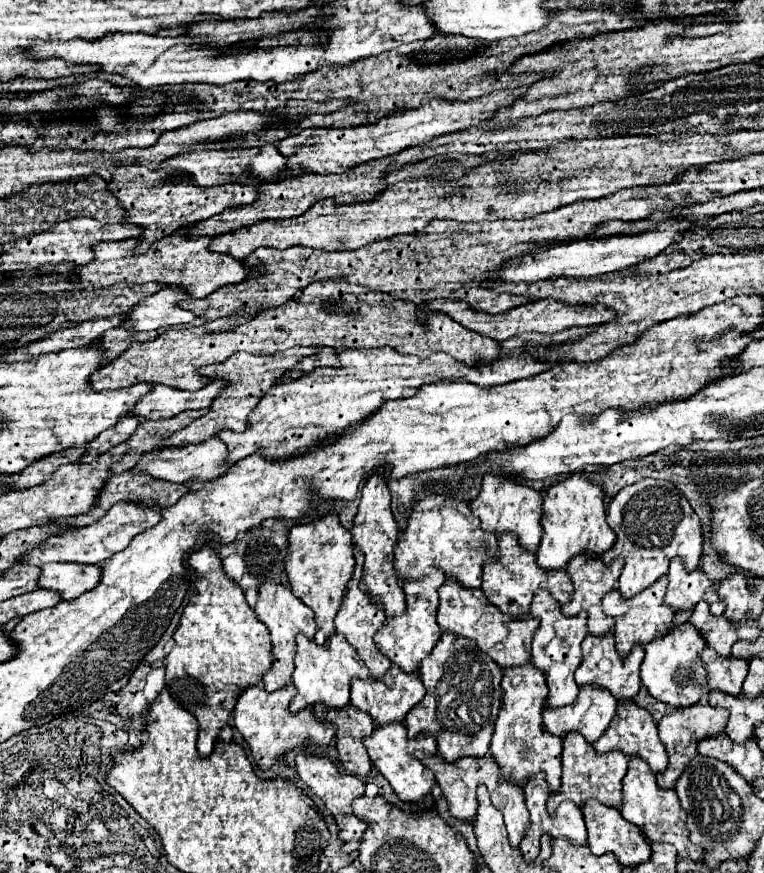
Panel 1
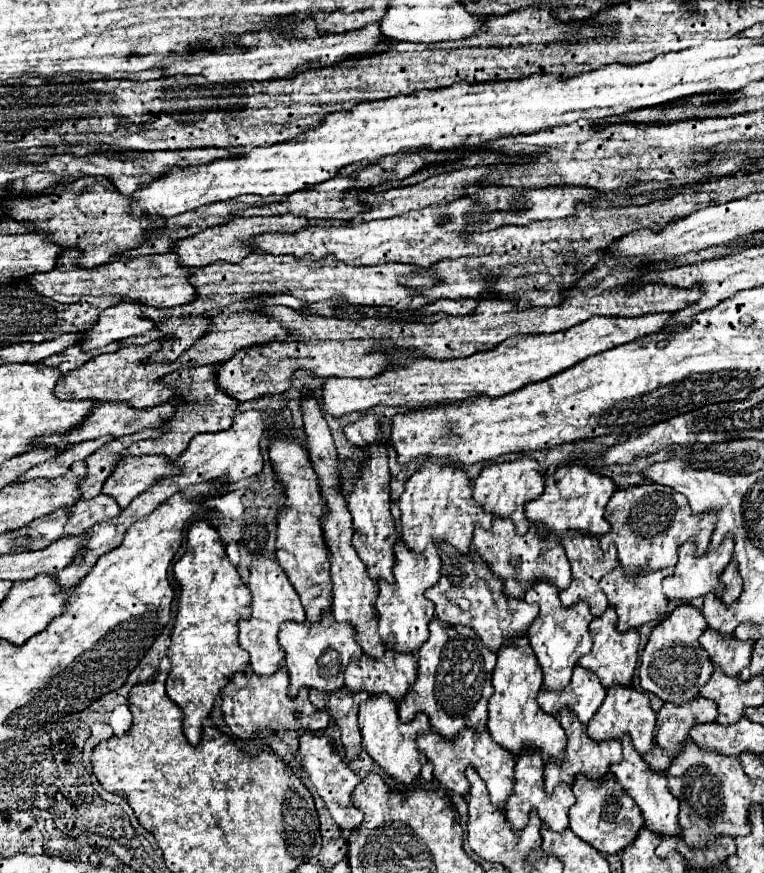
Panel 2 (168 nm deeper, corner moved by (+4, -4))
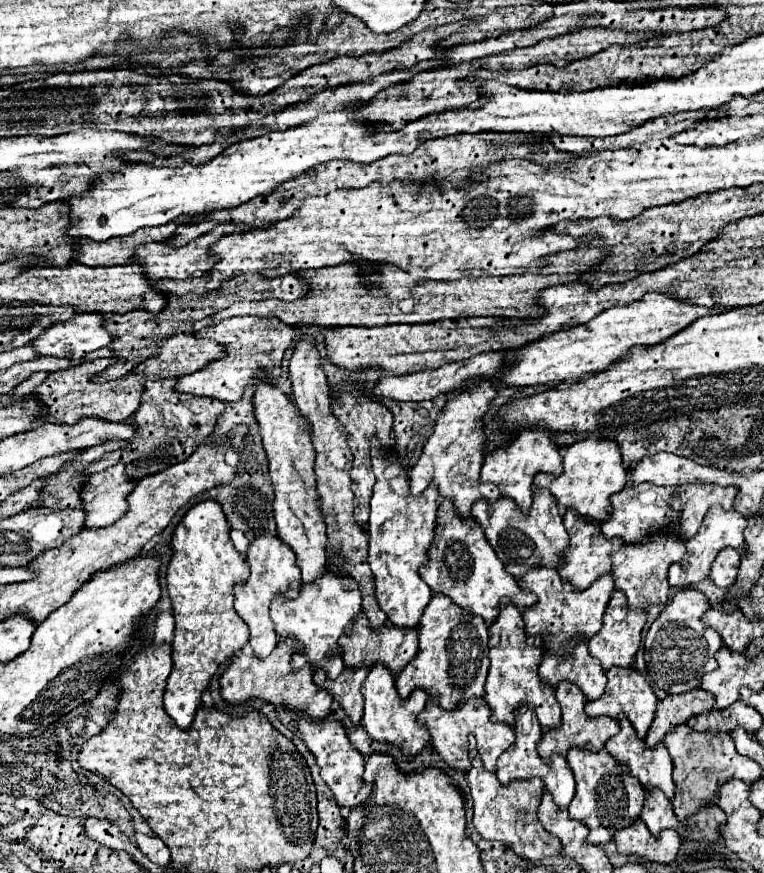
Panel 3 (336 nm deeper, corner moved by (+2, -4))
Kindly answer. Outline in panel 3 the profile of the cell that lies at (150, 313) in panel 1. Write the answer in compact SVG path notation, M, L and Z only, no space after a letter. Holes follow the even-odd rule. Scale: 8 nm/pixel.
M76 314L70 320L52 324L30 344L34 346L34 352L38 356L78 360L112 342L112 338L108 336L102 324L104 324L104 316Z

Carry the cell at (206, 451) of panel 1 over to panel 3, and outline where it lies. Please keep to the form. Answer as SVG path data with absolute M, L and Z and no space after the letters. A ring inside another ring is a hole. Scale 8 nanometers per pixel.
M122 464L86 476L80 486L82 510L86 514L84 528L94 530L114 524L126 512L126 496L132 488L134 482L126 478Z

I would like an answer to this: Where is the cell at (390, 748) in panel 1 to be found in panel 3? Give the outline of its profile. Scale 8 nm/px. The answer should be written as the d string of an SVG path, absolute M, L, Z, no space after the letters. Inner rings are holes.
M374 664L362 684L362 696L364 696L362 724L372 740L396 744L406 758L416 756L430 742L428 730L424 728L424 724L418 724L416 718L428 700L428 694L422 688L416 688L406 700L402 700L396 692L394 676L388 672L388 668L384 664Z

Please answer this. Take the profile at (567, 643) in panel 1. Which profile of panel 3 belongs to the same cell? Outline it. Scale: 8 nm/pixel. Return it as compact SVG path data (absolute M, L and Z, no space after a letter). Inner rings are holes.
M540 566L526 572L520 580L520 586L526 590L532 590L538 596L538 602L532 608L526 608L522 612L530 644L534 642L536 636L542 636L544 648L554 650L558 656L566 656L576 646L578 636L592 638L602 628L602 616L606 612L608 600L614 590L614 576L612 572L608 572L600 576L590 588L576 590L570 582L560 578L556 568Z

